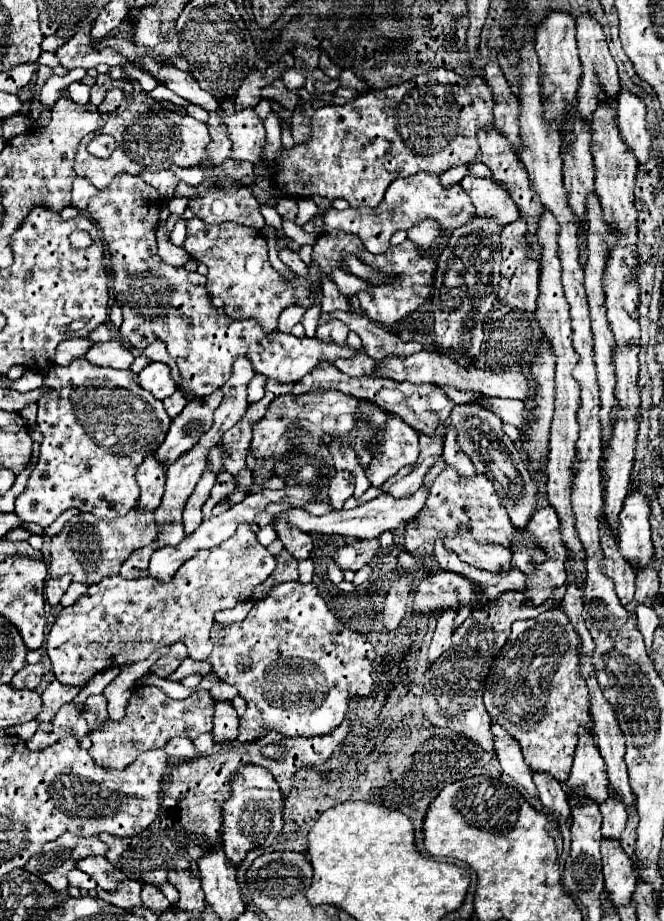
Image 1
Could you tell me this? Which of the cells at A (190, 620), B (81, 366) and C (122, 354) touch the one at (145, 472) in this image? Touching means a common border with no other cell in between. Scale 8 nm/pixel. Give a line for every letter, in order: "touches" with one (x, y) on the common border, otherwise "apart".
A: apart
B: touches (135, 477)
C: apart

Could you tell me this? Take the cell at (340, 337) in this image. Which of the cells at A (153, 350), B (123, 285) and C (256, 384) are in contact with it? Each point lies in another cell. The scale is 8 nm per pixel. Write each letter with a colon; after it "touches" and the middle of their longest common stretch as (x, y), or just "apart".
A: apart
B: touches (329, 342)
C: apart

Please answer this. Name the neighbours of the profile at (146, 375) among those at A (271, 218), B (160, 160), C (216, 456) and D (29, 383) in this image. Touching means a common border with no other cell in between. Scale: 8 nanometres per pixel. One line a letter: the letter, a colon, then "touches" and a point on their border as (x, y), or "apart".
A: apart
B: apart
C: apart
D: apart

